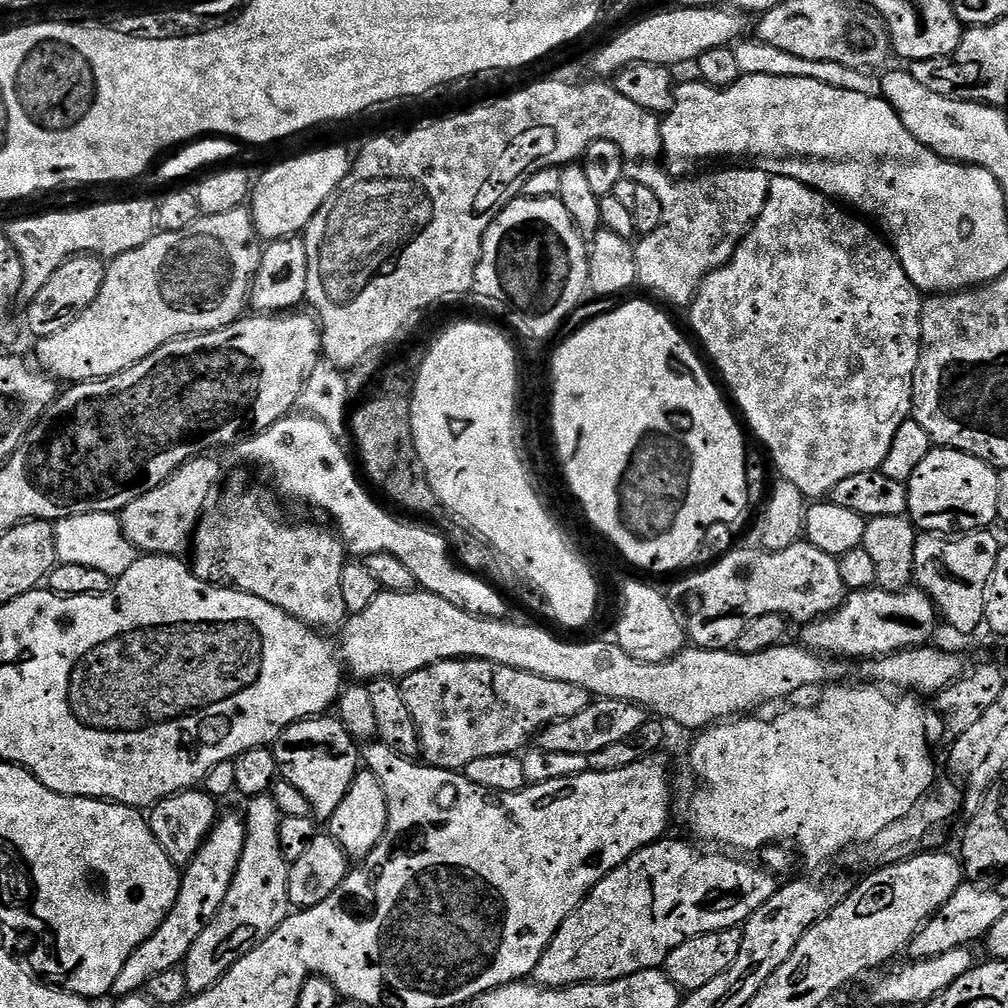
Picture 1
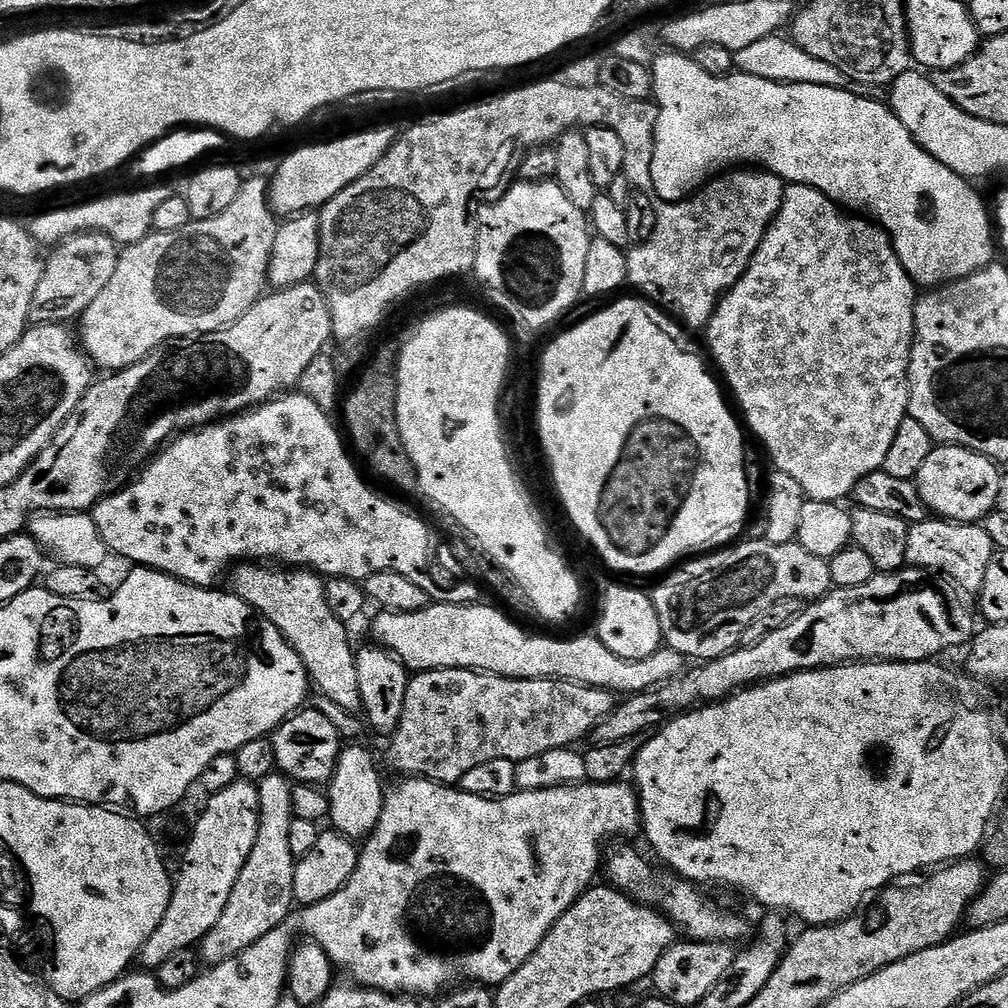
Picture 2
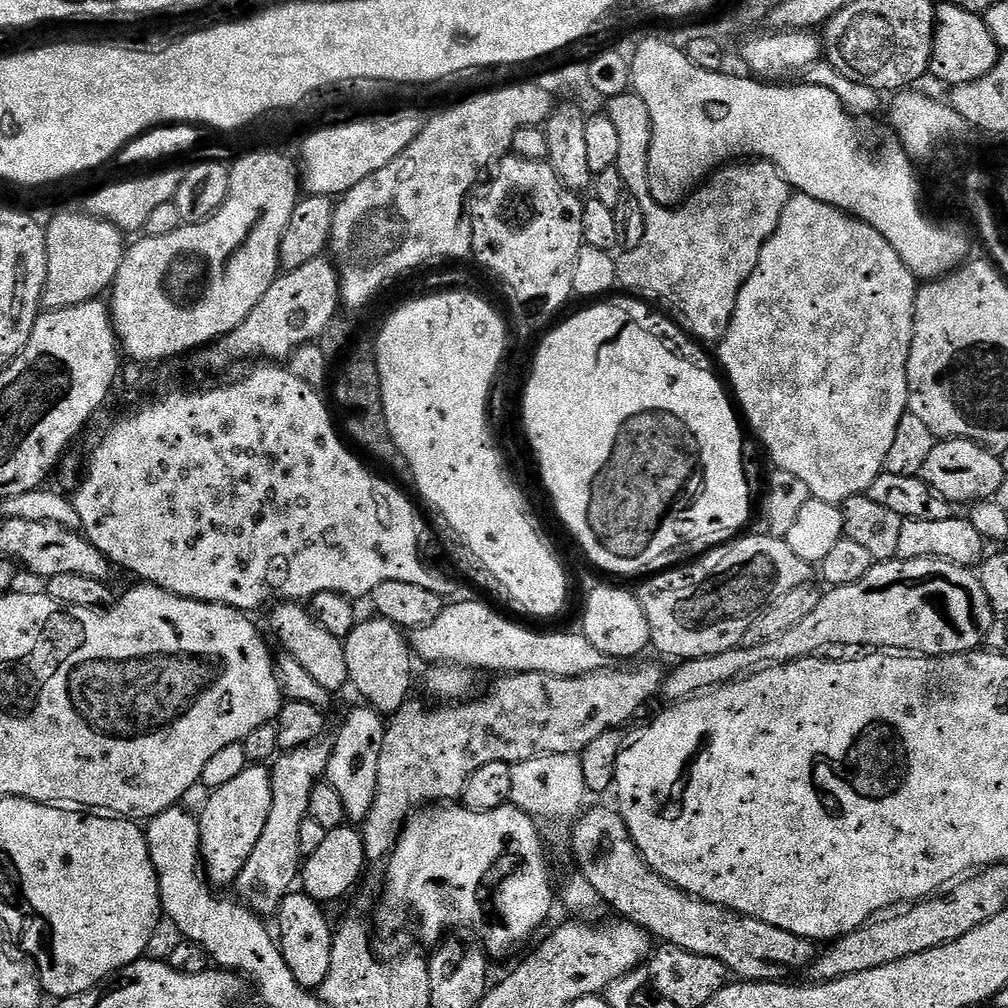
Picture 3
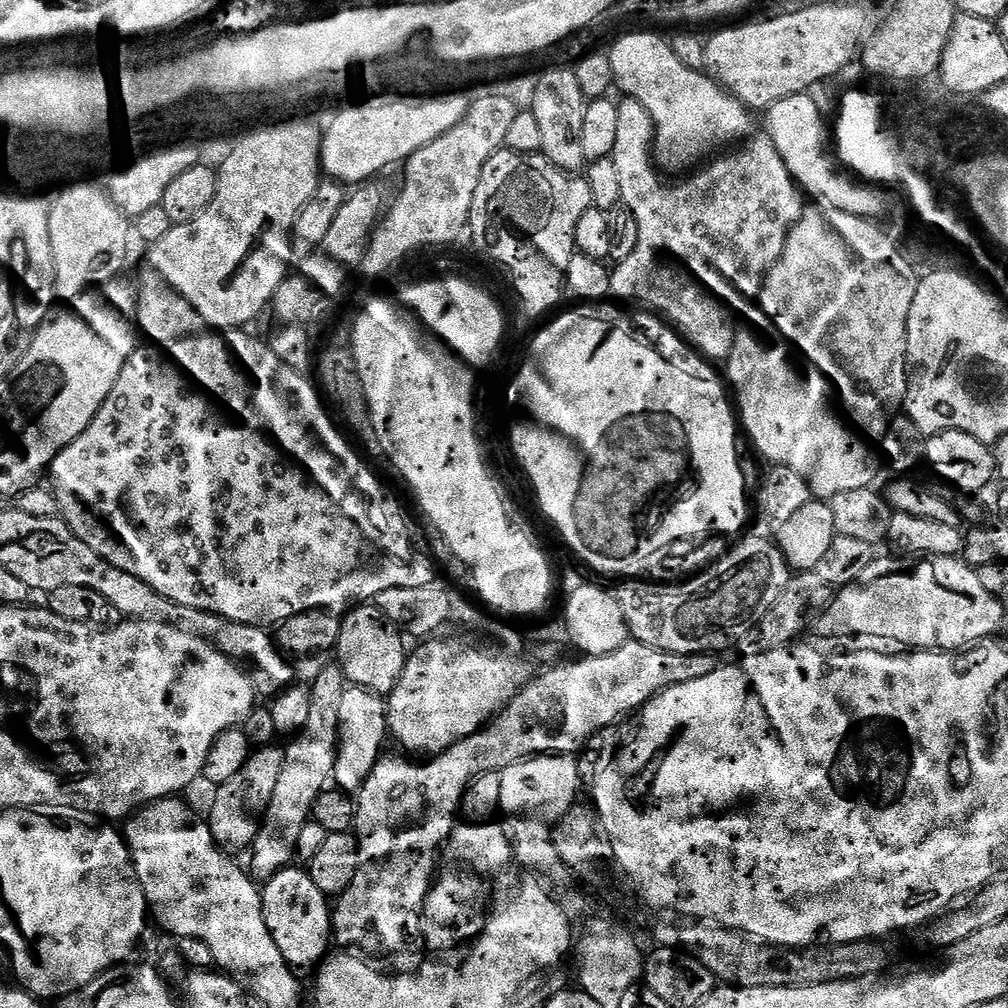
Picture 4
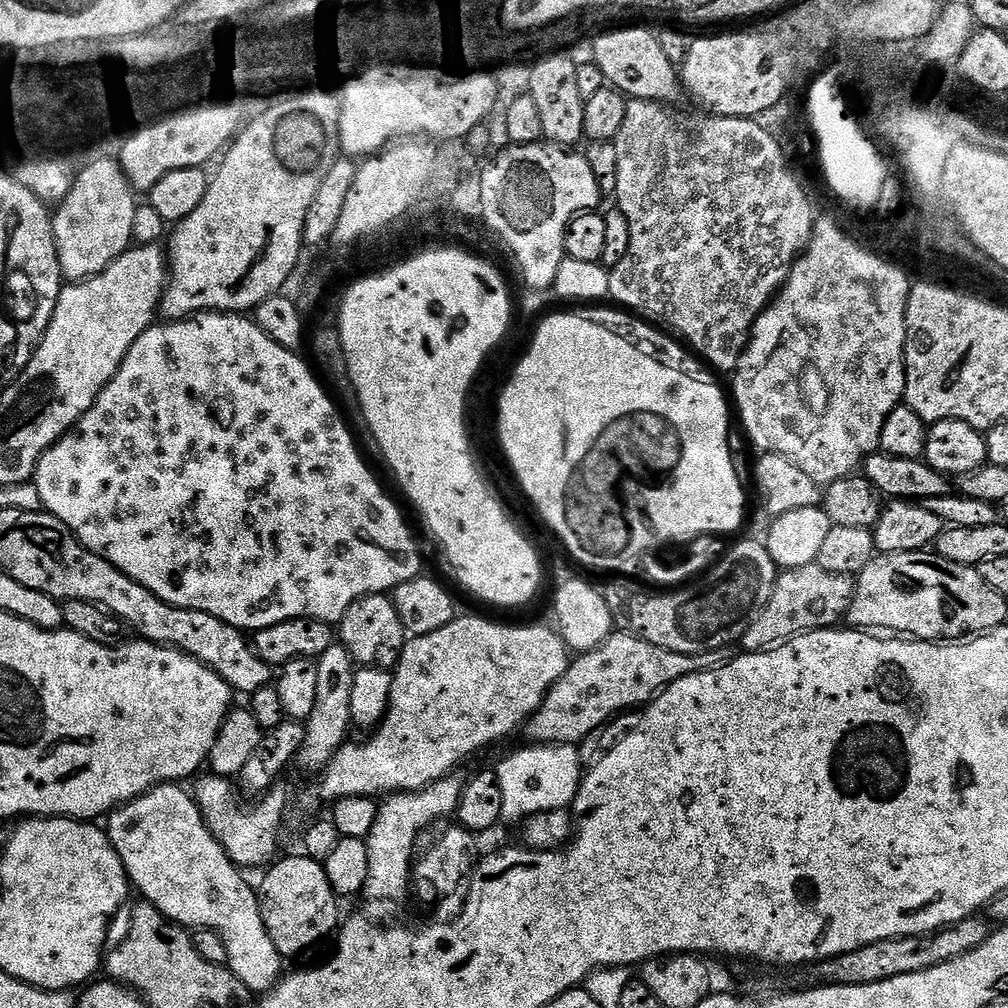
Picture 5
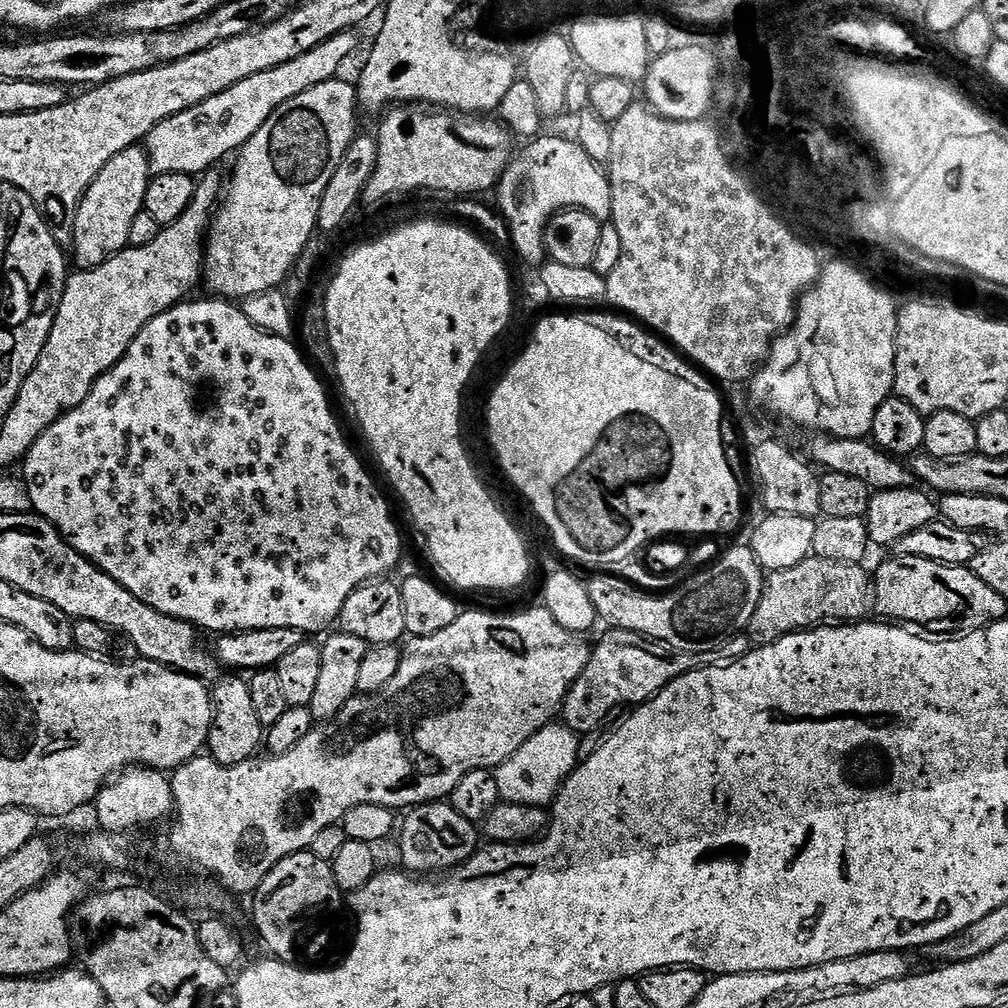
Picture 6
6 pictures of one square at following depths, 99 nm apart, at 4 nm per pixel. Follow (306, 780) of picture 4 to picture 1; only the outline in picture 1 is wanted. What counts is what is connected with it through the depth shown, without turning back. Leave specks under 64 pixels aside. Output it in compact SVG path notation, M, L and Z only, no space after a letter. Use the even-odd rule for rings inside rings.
M270 794L253 796L247 801L248 812L243 813L246 826L246 846L242 846L242 858L237 873L230 884L226 902L216 917L198 934L198 942L190 946L190 954L183 962L186 986L189 993L204 992L213 988L254 946L274 934L278 926L290 914L288 903L288 865L278 846L278 826L281 814L278 802Z

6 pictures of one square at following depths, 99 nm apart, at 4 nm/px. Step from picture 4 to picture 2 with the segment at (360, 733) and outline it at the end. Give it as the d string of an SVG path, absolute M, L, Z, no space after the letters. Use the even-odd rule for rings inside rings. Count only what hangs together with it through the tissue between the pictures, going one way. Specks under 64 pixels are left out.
M356 742L341 751L336 763L336 772L327 789L331 827L353 842L360 842L371 836L382 818L386 795L386 783L384 784L383 778L380 777L376 756L362 745L363 743Z

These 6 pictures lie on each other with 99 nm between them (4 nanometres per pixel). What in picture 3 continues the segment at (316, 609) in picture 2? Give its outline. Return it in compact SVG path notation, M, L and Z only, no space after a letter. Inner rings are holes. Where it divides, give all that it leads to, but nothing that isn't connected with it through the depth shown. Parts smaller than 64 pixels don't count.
M280 602L272 610L272 632L281 644L281 649L293 656L299 665L331 694L338 694L344 687L347 689L350 681L346 670L344 642L334 638L330 630L323 628L303 603Z

